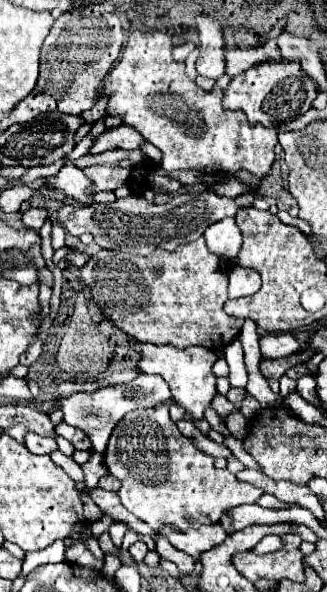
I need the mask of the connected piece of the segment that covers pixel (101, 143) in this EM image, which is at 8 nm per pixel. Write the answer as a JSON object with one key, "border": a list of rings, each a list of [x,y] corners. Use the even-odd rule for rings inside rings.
{"border":[[[120,125],[114,129],[108,129],[106,133],[98,135],[96,143],[90,147],[90,153],[104,153],[108,149],[140,149],[144,143],[144,137],[128,127],[128,125]]]}

